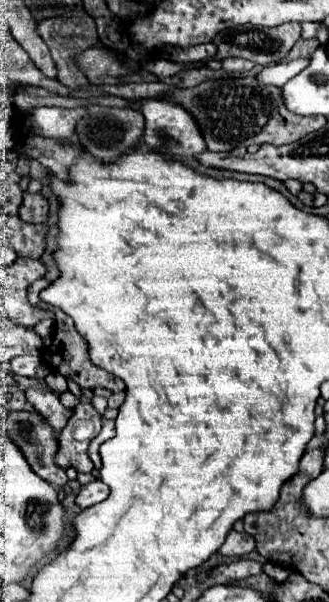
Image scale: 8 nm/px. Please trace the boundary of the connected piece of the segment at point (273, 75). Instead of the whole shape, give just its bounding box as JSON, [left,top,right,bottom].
[255,59,309,85]

